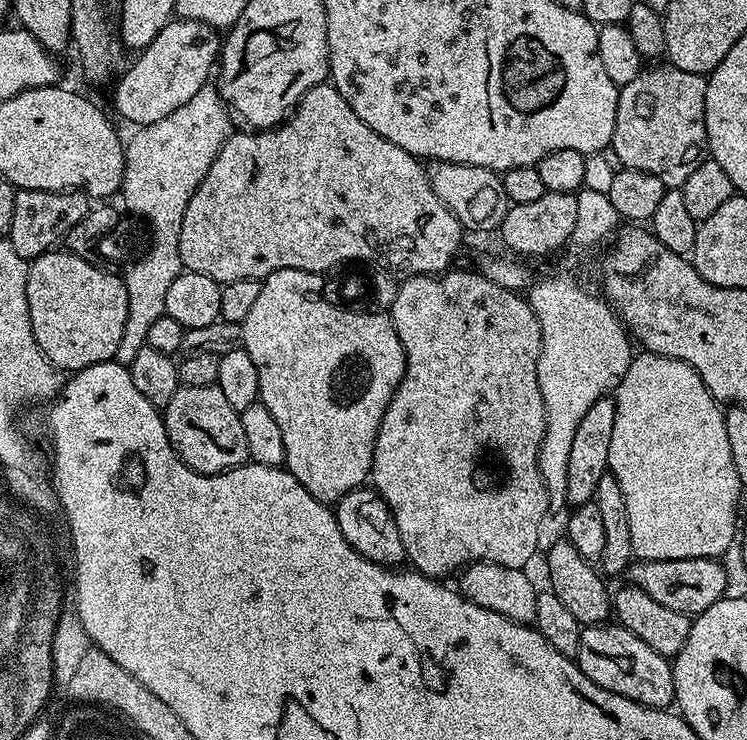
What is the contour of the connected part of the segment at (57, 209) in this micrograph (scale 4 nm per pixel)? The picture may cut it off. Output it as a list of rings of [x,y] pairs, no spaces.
[[[29,188],[19,189],[14,198],[14,218],[10,221],[10,234],[7,239],[22,259],[29,262],[37,260],[43,252],[53,251],[59,245],[56,243],[59,240],[61,243],[67,237],[68,232],[74,230],[74,226],[78,226],[78,222],[82,222],[82,218],[86,218],[89,207],[89,197],[75,190],[51,192],[50,190],[30,190]]]

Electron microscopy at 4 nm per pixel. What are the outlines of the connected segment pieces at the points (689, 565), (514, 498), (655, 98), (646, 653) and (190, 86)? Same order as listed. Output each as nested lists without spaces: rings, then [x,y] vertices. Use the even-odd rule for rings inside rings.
[[[678,558],[677,560],[642,560],[629,564],[627,583],[644,590],[661,606],[678,610],[678,614],[695,618],[706,611],[714,602],[724,599],[728,588],[728,572],[716,558]]]
[[[449,270],[438,276],[408,276],[399,281],[398,298],[394,298],[390,315],[394,330],[404,347],[406,370],[394,398],[390,398],[390,406],[386,406],[386,414],[382,416],[370,477],[371,487],[379,492],[386,506],[394,514],[398,534],[402,534],[407,563],[423,576],[433,578],[448,578],[444,576],[450,575],[451,572],[452,575],[459,573],[464,565],[476,564],[479,560],[498,566],[527,569],[536,547],[540,544],[540,527],[550,515],[546,486],[540,473],[540,447],[546,430],[546,410],[542,402],[542,390],[538,390],[536,363],[540,357],[542,342],[538,318],[519,291],[495,285],[475,270],[456,271]]]
[[[671,66],[645,67],[634,82],[620,88],[618,114],[614,122],[612,147],[626,168],[654,174],[665,189],[679,190],[698,170],[708,152],[706,134],[707,79]]]
[[[605,622],[581,627],[580,641],[574,659],[576,665],[582,670],[584,680],[589,685],[596,684],[595,687],[599,690],[610,690],[610,694],[630,698],[630,702],[638,702],[647,708],[668,710],[673,707],[676,687],[669,657],[658,654],[658,650],[650,650],[650,646],[646,646],[646,642],[642,642],[642,638],[638,638],[638,634],[630,634],[630,630],[626,630],[620,624]]]
[[[173,19],[115,81],[112,100],[117,114],[132,126],[153,124],[166,118],[166,114],[174,114],[178,106],[190,102],[209,83],[208,75],[211,72],[213,75],[221,51],[222,40],[217,29],[197,20]]]

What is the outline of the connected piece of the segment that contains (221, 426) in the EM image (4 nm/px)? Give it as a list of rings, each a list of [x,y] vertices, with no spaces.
[[[215,384],[177,388],[174,398],[170,398],[170,402],[163,405],[162,415],[173,450],[179,454],[180,461],[195,472],[201,472],[203,476],[214,476],[217,472],[229,472],[232,468],[239,468],[248,460],[246,433],[242,431],[240,413],[234,410],[234,406],[230,406],[230,402],[226,402],[226,394],[222,394],[222,390]]]

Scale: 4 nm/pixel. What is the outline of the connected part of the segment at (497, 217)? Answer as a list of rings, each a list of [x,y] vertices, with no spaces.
[[[433,160],[427,165],[430,186],[434,186],[434,194],[442,198],[454,218],[468,231],[492,232],[499,229],[500,223],[506,218],[509,210],[503,179],[497,173],[482,166],[466,166],[451,164],[441,160]]]

